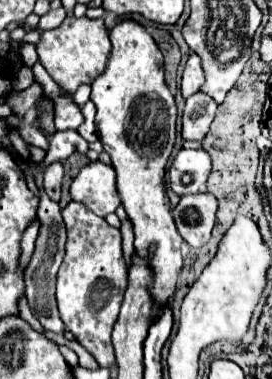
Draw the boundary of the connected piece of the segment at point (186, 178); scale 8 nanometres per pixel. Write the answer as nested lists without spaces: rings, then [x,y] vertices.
[[[181,149],[169,169],[171,189],[177,195],[199,193],[203,191],[209,173],[211,173],[211,157],[205,149],[195,151]]]

